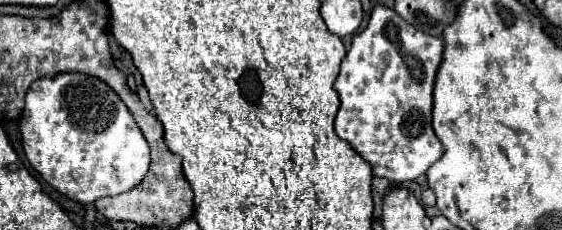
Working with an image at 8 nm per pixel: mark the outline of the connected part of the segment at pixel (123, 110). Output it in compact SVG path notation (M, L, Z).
M61 73L55 77L45 77L29 87L25 97L25 109L19 121L21 141L31 167L61 195L79 201L95 203L101 197L121 195L137 187L149 169L149 145L135 125L125 103L119 95L103 81L81 75L81 73Z

